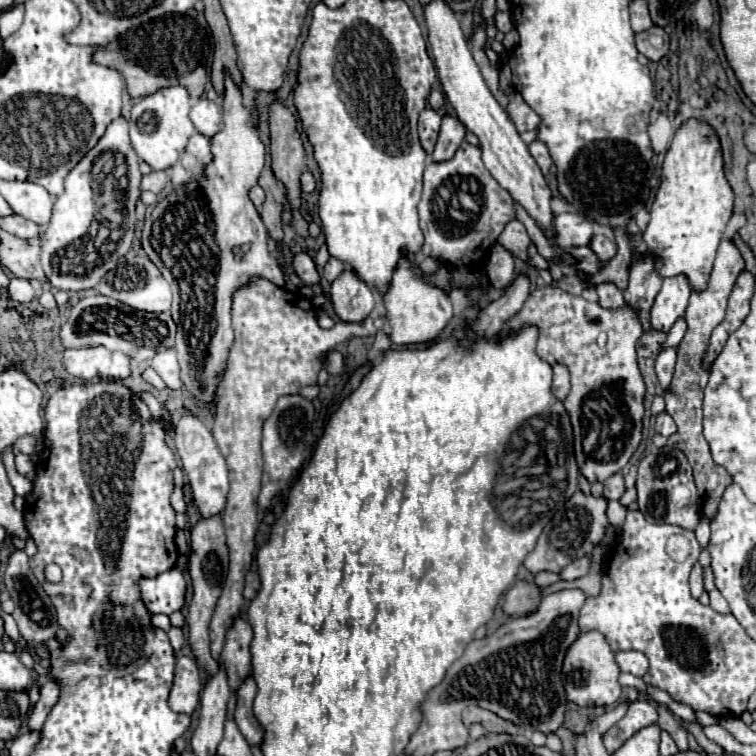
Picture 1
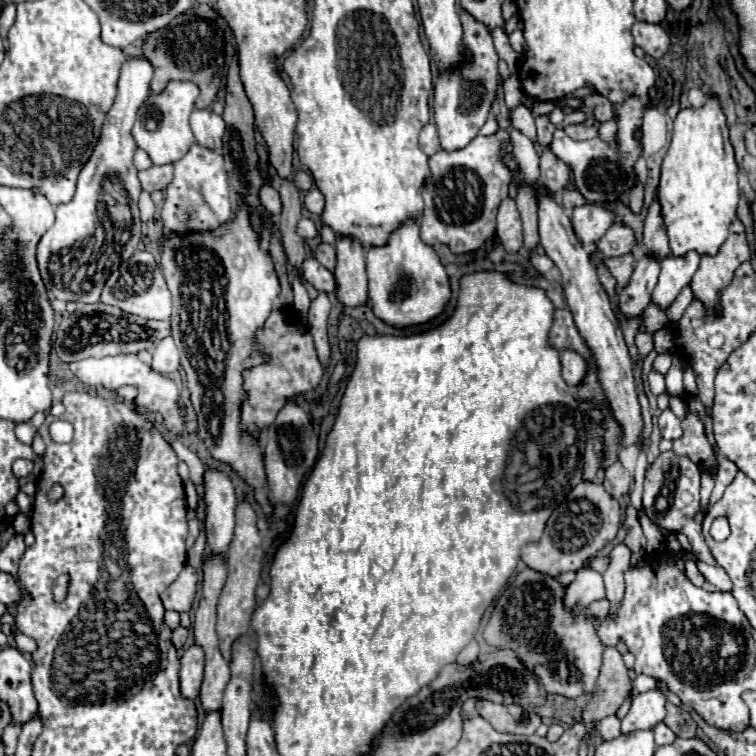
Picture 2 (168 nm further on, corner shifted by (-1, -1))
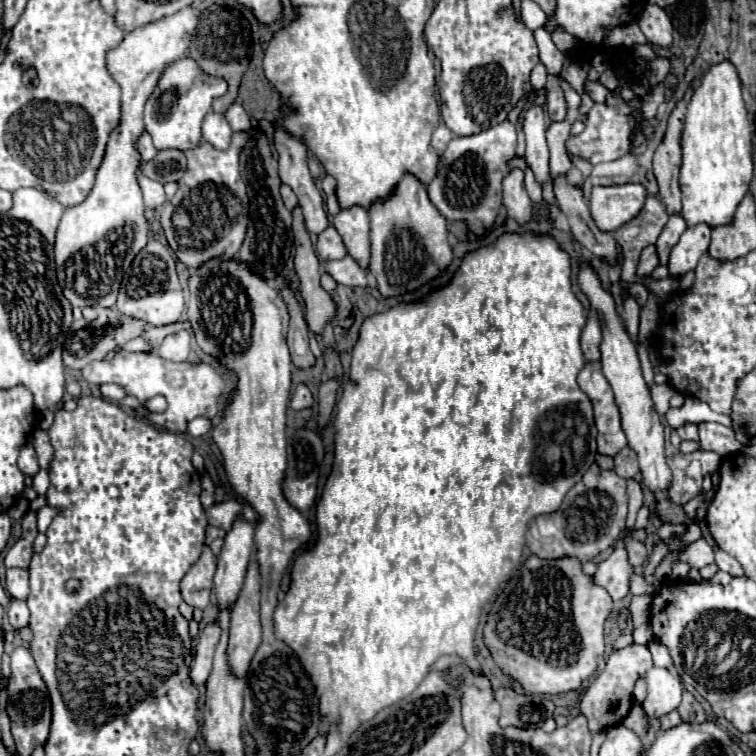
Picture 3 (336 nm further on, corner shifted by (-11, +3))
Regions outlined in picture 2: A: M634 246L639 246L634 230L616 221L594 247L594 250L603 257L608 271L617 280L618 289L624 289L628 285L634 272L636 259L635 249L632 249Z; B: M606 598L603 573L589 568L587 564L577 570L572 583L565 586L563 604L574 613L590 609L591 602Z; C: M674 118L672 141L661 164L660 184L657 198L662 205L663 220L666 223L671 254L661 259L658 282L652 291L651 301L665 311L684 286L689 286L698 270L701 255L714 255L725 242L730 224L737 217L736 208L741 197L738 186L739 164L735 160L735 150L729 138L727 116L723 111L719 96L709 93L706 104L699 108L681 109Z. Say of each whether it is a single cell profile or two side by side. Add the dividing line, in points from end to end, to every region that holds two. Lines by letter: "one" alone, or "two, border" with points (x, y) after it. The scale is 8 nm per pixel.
A: two, border (633, 252), (618, 255), (603, 258)
B: one
C: two, border (671, 253), (683, 255), (687, 251), (694, 250), (700, 255)

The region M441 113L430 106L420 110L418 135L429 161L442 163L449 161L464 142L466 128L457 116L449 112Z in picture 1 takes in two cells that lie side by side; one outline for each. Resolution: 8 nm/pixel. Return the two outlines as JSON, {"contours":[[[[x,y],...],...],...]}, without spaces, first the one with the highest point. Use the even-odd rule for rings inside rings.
{"contours":[[[[425,106],[425,109],[420,110],[418,117],[418,135],[423,150],[427,152],[427,156],[432,155],[441,123],[443,113],[435,111],[430,106]]],[[[449,112],[443,113],[443,120],[439,135],[433,150],[432,155],[429,156],[429,161],[435,163],[442,163],[442,161],[449,161],[457,152],[457,148],[464,142],[466,128],[463,123],[459,121],[457,116]]]]}

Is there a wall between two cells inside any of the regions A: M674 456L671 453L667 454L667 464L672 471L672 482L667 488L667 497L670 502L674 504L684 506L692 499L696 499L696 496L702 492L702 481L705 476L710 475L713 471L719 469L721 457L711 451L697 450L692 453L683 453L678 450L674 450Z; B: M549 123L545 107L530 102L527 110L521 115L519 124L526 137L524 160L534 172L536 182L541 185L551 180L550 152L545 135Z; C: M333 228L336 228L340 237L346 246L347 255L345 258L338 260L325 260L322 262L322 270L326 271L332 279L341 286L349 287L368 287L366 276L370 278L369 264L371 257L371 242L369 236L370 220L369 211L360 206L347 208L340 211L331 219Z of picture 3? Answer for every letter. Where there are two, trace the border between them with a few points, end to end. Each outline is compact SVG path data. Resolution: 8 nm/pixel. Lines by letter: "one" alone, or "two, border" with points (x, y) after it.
A: one
B: one
C: two, border (347, 255), (357, 263), (367, 272)

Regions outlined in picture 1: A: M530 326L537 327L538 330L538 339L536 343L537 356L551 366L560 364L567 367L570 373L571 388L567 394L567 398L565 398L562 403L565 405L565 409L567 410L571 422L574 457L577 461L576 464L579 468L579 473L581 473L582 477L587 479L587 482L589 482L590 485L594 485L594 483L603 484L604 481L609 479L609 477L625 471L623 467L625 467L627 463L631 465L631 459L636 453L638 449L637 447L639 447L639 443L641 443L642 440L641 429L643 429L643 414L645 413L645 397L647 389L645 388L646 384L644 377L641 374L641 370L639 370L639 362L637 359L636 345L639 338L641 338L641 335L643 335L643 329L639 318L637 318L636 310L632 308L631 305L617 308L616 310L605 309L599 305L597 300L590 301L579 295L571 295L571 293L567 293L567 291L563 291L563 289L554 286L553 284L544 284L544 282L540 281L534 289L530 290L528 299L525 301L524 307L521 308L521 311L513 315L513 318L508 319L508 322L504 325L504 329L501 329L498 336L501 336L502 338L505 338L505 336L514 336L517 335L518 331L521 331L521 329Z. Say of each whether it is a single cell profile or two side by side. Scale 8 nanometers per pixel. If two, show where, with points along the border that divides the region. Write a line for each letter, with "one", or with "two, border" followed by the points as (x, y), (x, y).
A: one

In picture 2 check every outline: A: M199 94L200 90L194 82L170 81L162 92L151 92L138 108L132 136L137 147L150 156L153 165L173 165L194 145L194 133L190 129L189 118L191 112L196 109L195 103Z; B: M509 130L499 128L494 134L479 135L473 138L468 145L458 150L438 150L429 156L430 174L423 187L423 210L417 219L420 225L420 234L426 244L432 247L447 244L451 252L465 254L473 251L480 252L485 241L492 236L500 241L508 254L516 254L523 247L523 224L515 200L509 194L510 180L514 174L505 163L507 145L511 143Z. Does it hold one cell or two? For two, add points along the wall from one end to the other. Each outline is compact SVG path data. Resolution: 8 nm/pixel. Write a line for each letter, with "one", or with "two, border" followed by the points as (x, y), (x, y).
A: one
B: two, border (508, 196), (497, 206), (494, 235)

